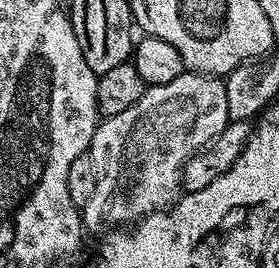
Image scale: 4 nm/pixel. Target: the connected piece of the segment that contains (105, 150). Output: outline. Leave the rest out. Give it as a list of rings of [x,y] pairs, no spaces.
[[[185,72],[177,76],[177,80],[169,80],[169,84],[144,89],[141,100],[137,100],[133,108],[125,108],[121,116],[102,119],[96,125],[89,147],[93,168],[97,172],[97,188],[93,188],[89,204],[82,207],[84,227],[88,231],[123,228],[157,210],[168,209],[180,193],[183,165],[227,127],[227,112],[226,84],[222,77]]]

